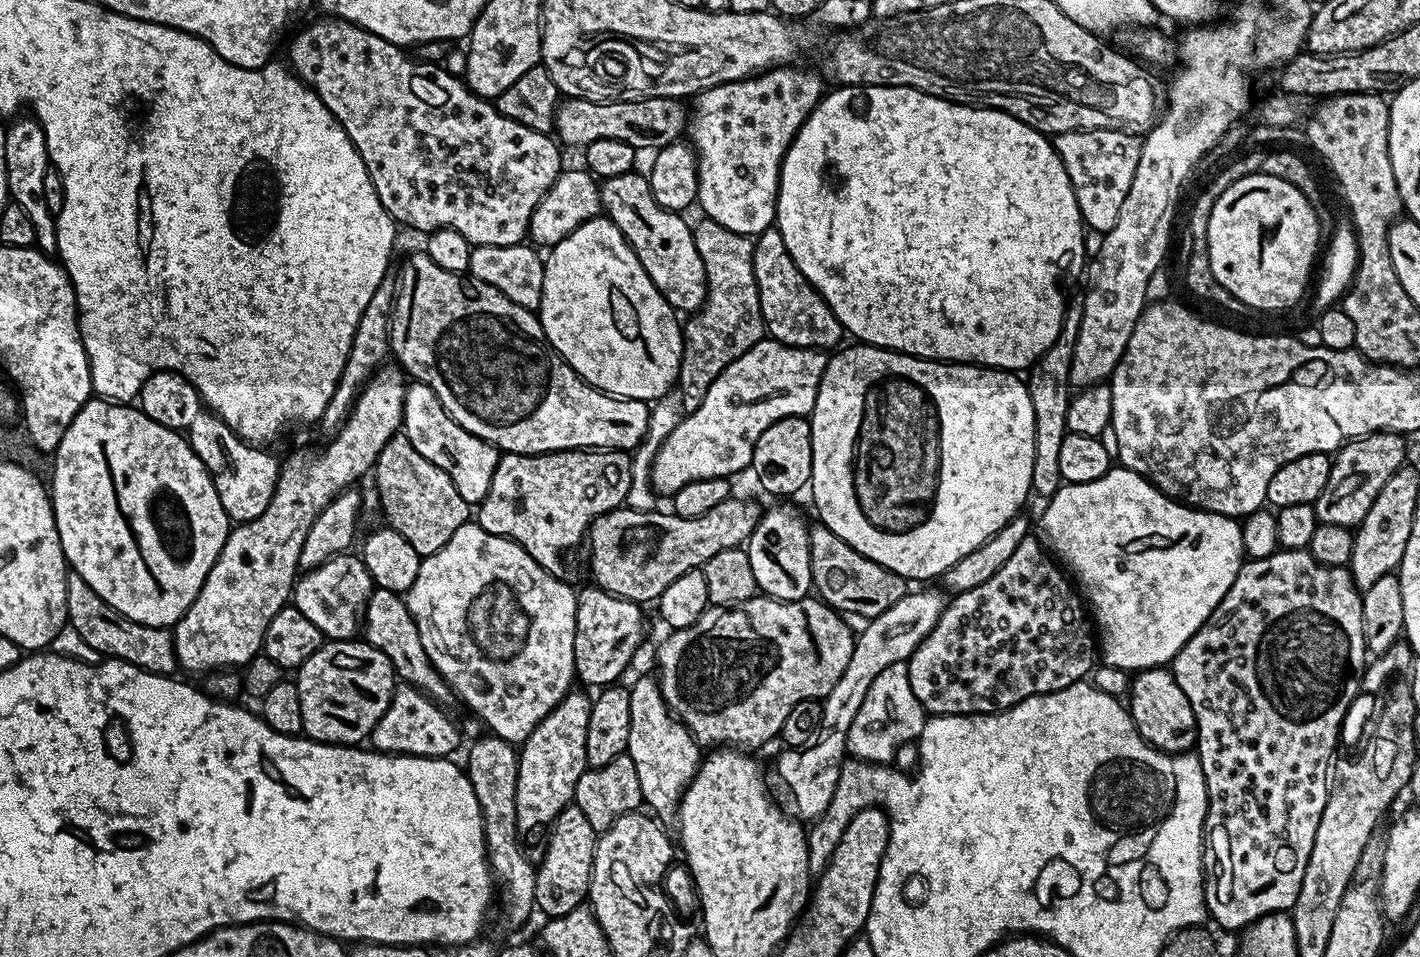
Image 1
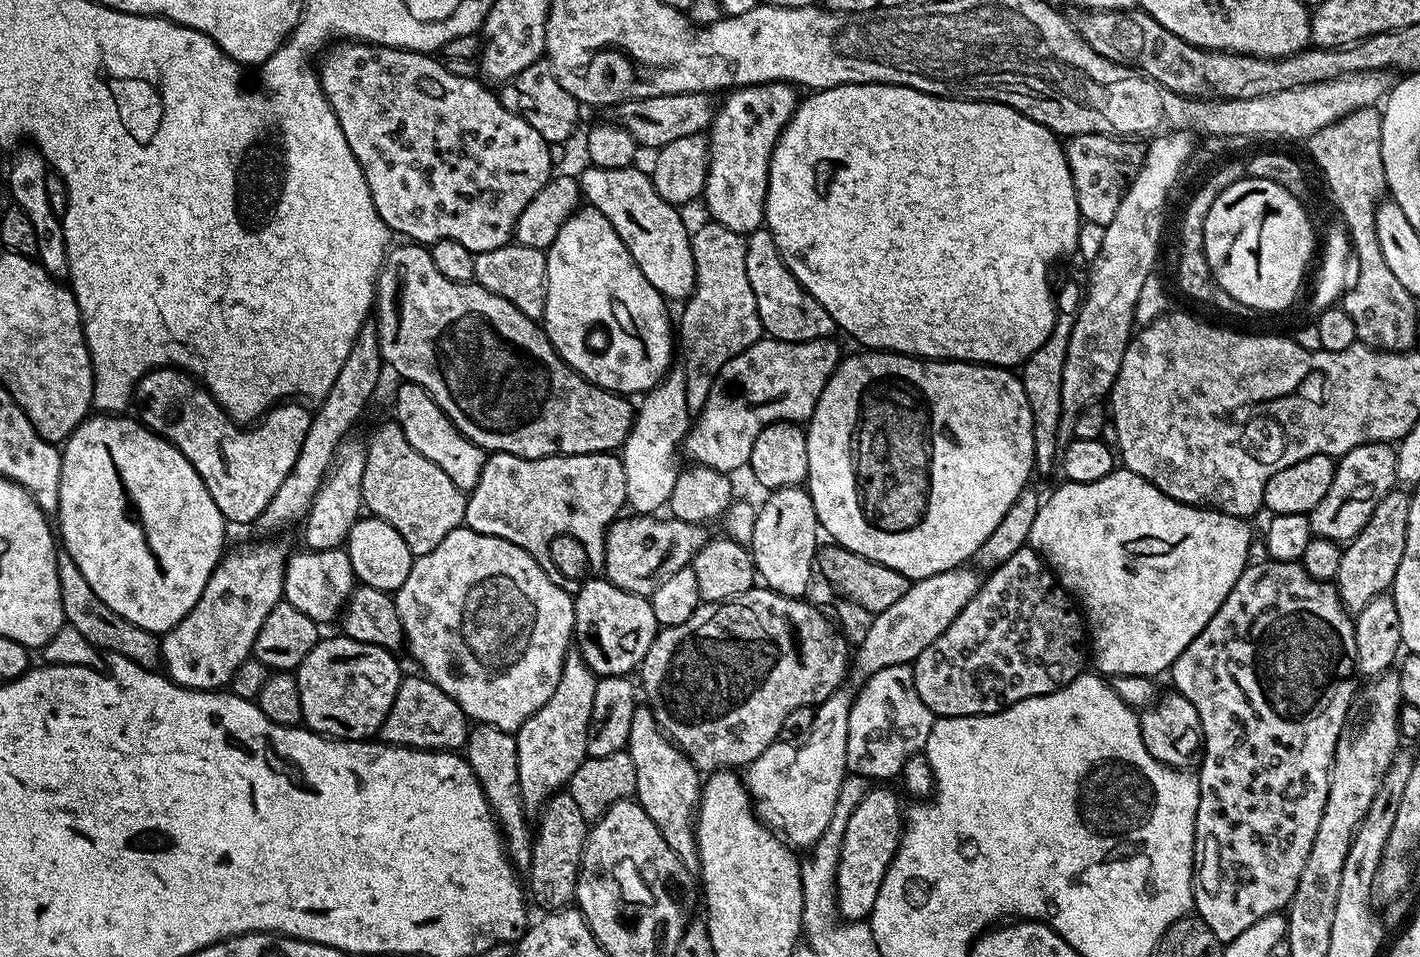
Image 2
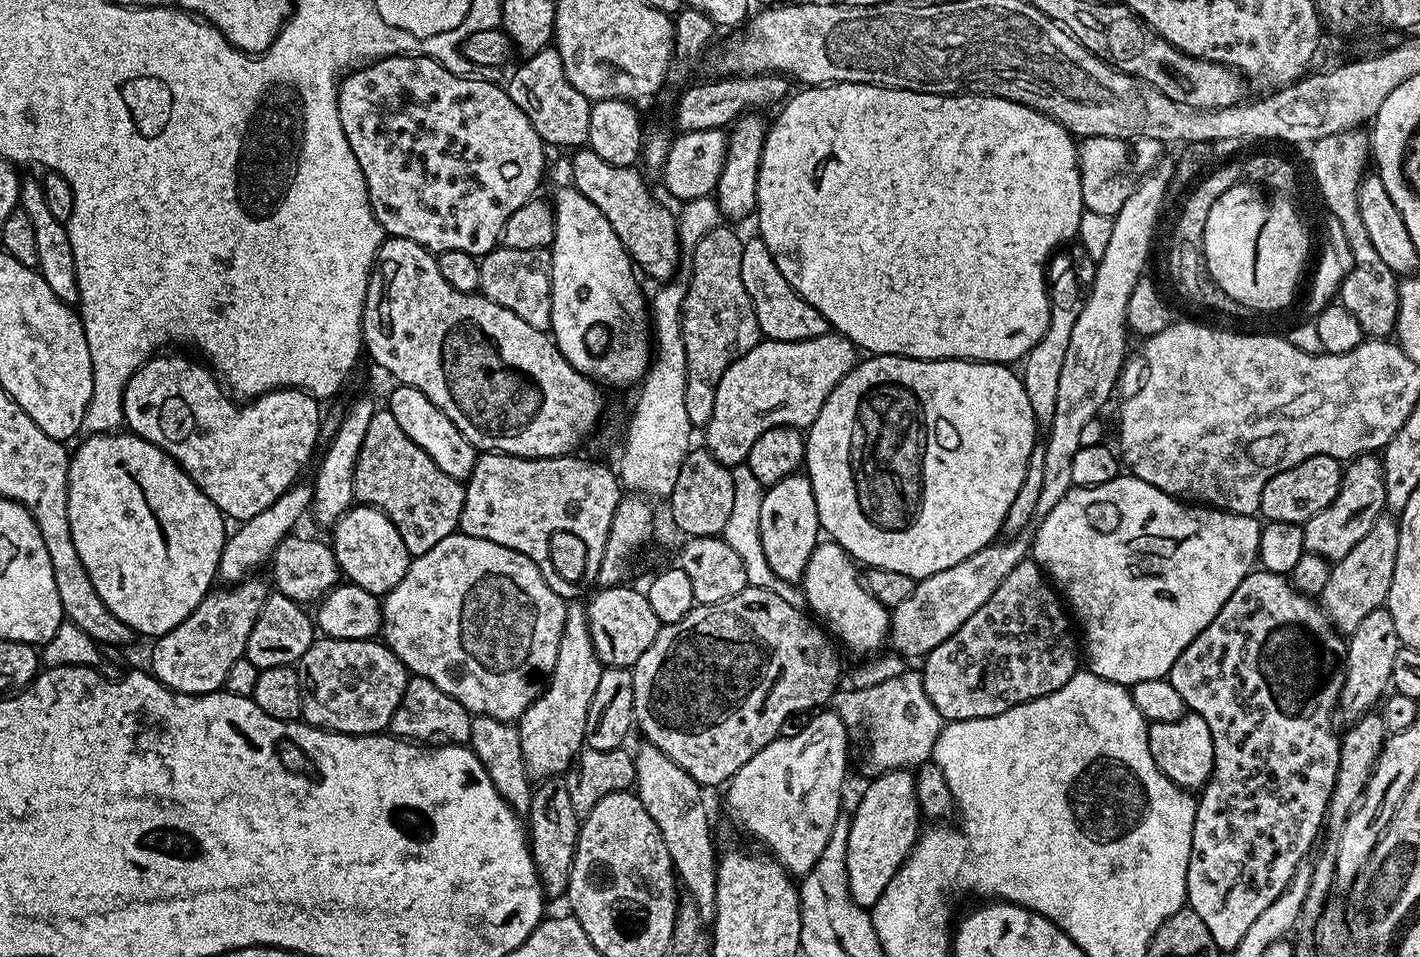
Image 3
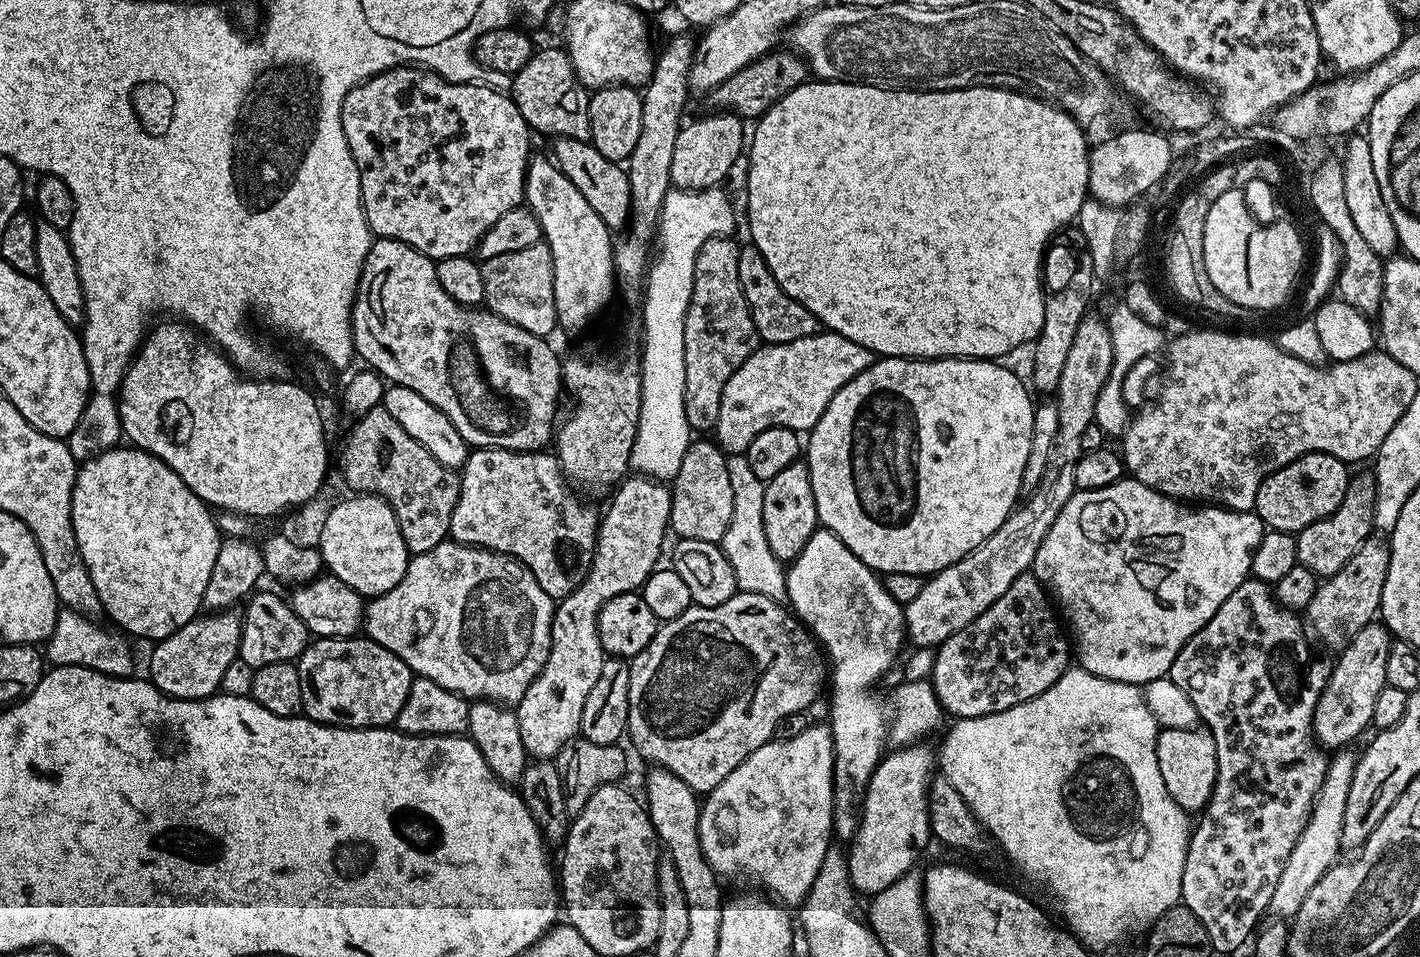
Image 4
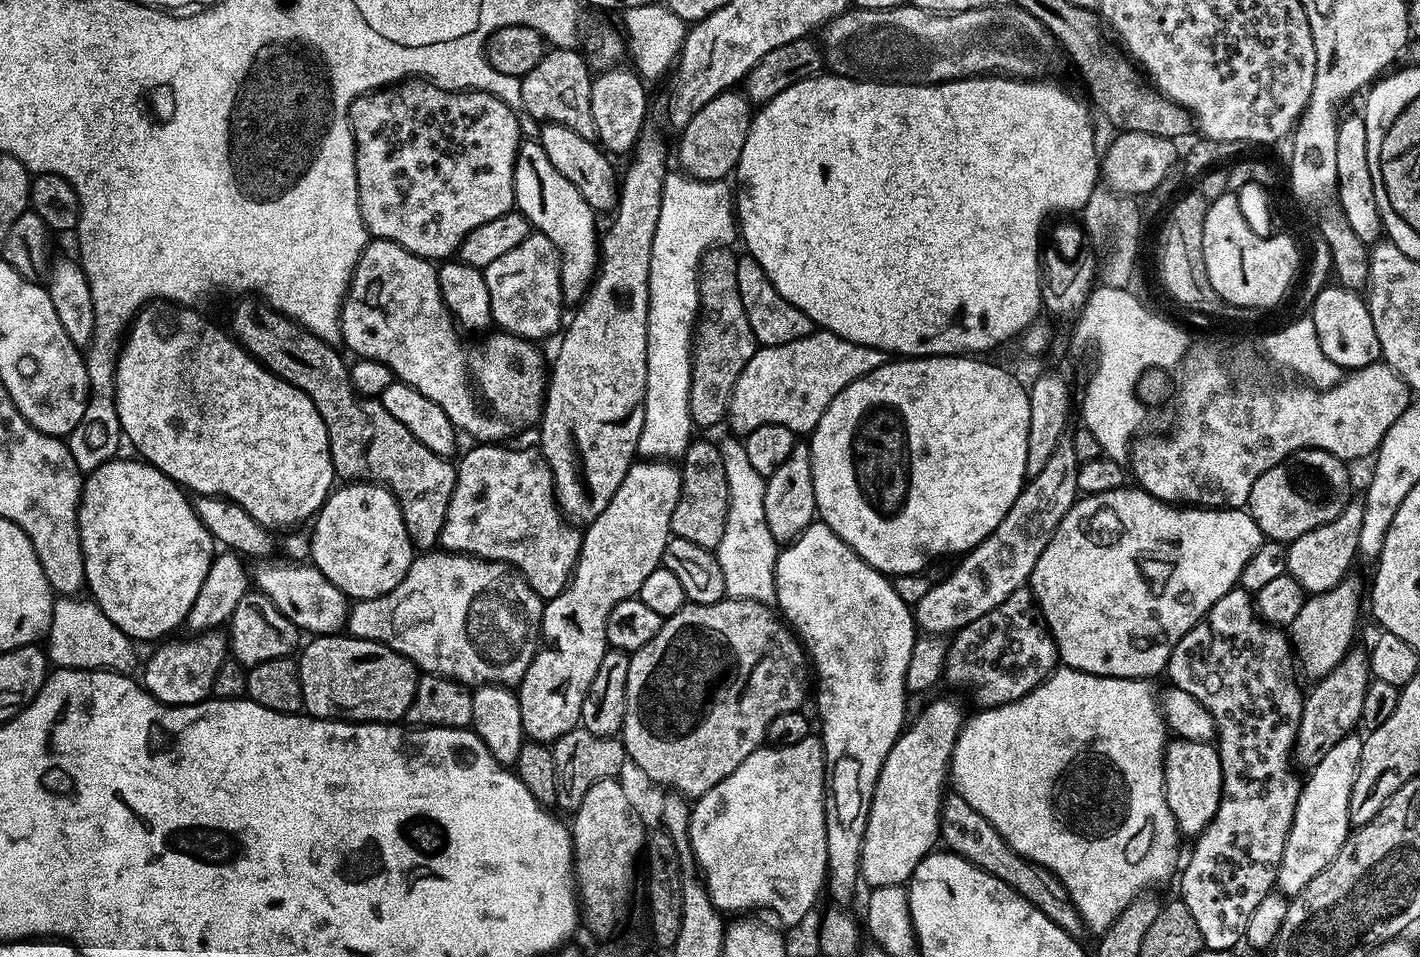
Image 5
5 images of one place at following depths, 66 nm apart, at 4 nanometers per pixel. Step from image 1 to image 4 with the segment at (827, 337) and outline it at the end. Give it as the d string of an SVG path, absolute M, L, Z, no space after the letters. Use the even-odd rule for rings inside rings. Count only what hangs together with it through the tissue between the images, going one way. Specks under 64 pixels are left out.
M750 242L745 243L738 254L738 278L742 282L742 294L746 294L746 302L750 306L750 314L754 318L756 335L764 344L785 344L798 338L810 338L821 331L822 325L806 306L794 302L782 286L770 274L770 266L762 258L762 254Z

